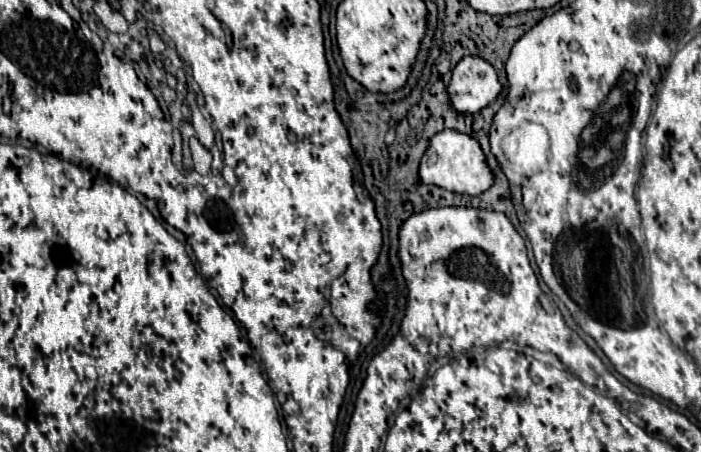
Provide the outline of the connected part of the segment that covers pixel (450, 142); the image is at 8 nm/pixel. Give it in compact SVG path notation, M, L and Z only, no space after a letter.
M449 129L431 137L429 147L419 163L419 179L425 185L437 185L447 191L465 193L465 195L479 195L493 185L493 173L483 159L483 151L479 143L469 135Z

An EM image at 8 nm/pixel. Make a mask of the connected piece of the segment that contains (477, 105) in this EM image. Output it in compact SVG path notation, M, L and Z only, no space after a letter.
M463 57L447 85L449 103L459 115L473 115L495 101L501 91L495 69L481 57Z

